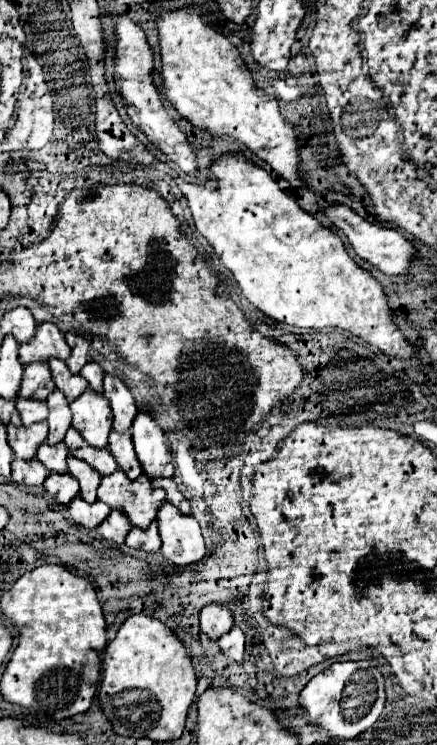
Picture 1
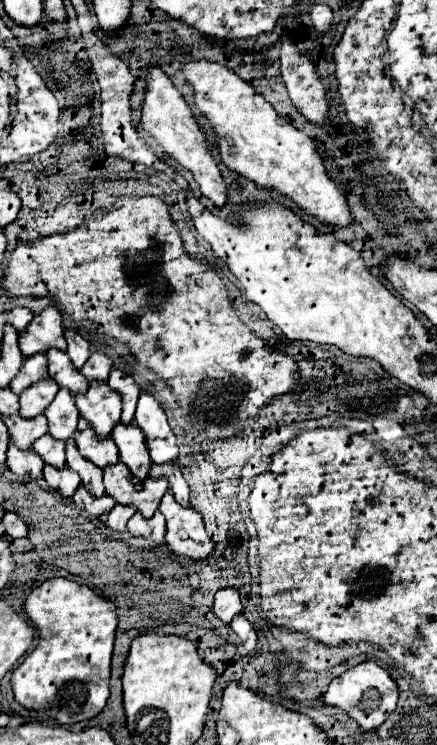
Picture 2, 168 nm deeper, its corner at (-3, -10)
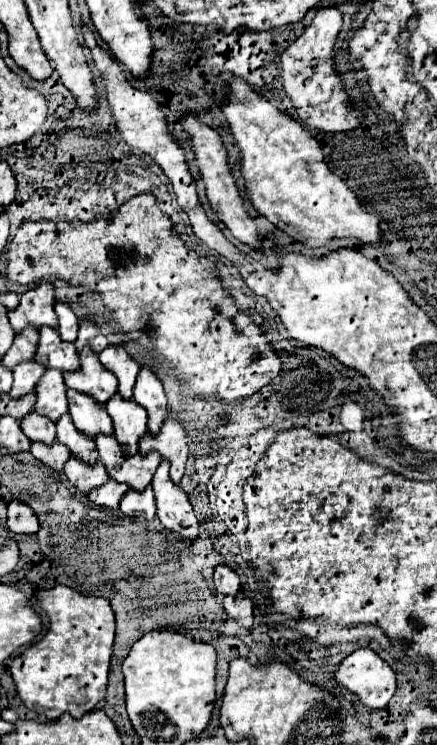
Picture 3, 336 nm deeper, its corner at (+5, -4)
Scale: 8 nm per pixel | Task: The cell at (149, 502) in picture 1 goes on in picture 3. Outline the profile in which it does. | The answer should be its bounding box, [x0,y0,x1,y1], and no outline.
[95,436,161,492]

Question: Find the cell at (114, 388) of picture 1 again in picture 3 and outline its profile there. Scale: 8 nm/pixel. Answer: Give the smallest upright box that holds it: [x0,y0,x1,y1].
[99,346,141,400]

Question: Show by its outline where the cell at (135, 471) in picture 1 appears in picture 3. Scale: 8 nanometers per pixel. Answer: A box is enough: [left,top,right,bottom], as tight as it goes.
[105,394,147,454]

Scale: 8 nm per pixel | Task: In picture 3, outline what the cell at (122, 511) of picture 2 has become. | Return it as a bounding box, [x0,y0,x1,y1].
[89,480,129,510]

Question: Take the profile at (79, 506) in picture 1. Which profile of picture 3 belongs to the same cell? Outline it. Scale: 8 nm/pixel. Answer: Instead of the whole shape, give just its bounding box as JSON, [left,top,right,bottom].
[63,458,109,496]

